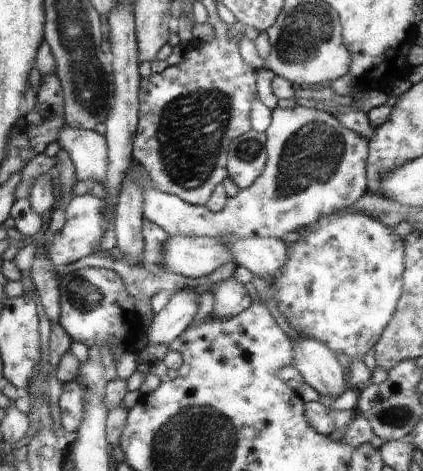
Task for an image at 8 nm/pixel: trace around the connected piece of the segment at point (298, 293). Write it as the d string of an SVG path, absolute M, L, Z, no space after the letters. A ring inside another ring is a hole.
M352 207L342 208L331 216L321 216L312 229L311 234L300 235L297 242L287 245L289 260L281 278L277 278L270 288L277 310L285 316L291 328L325 344L335 355L345 354L352 361L363 358L374 348L397 308L406 268L405 241L395 234L393 227Z

